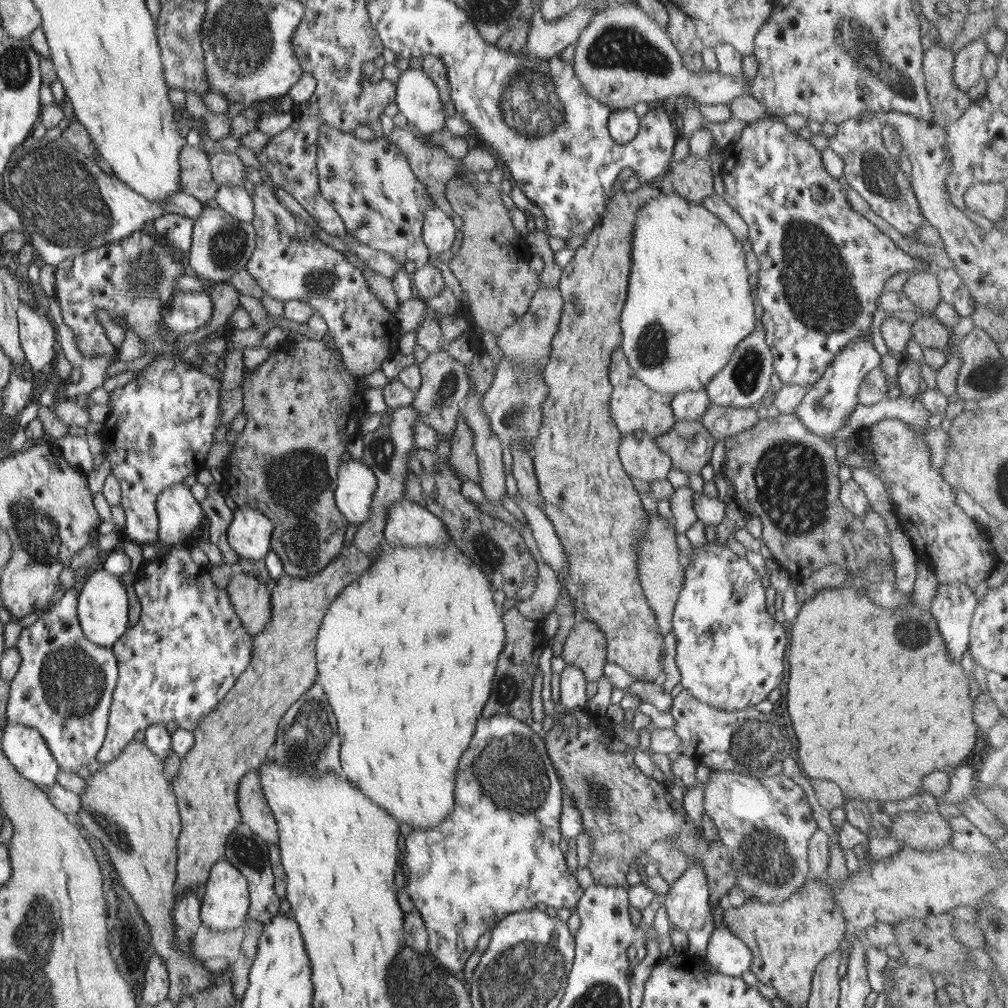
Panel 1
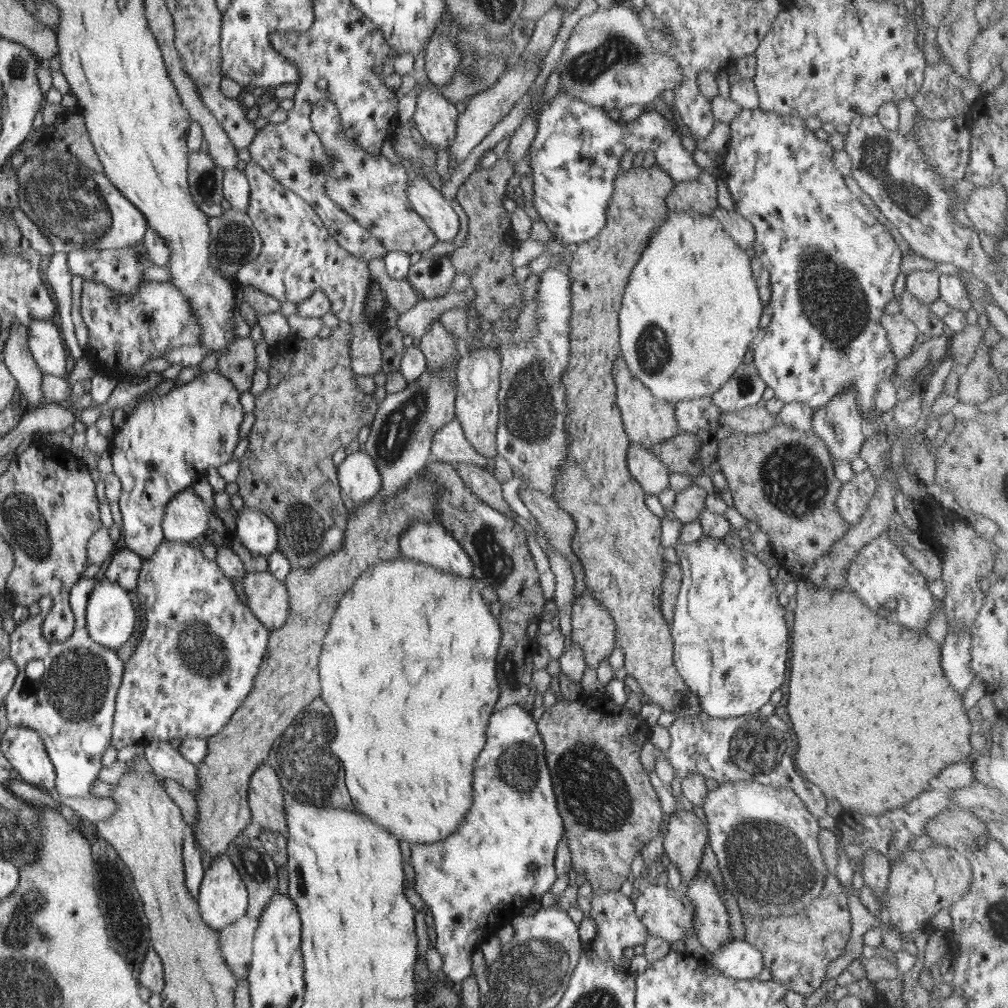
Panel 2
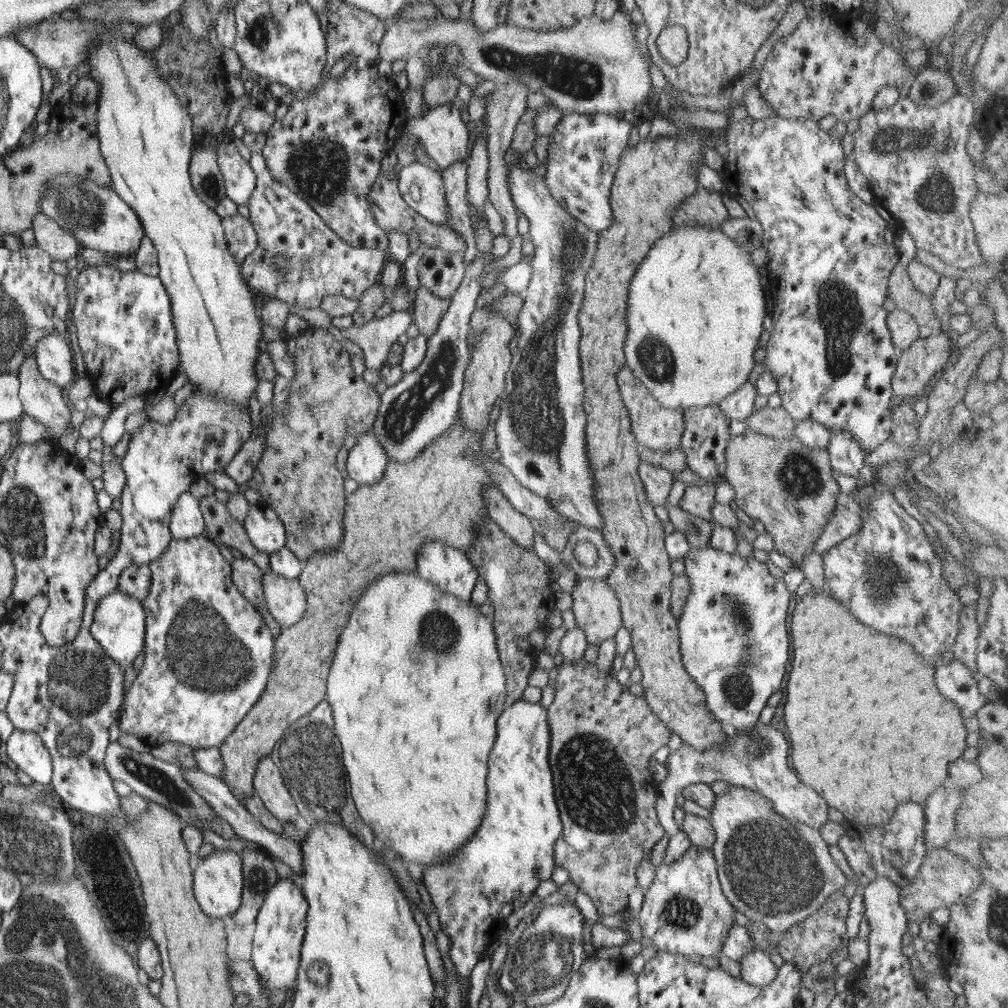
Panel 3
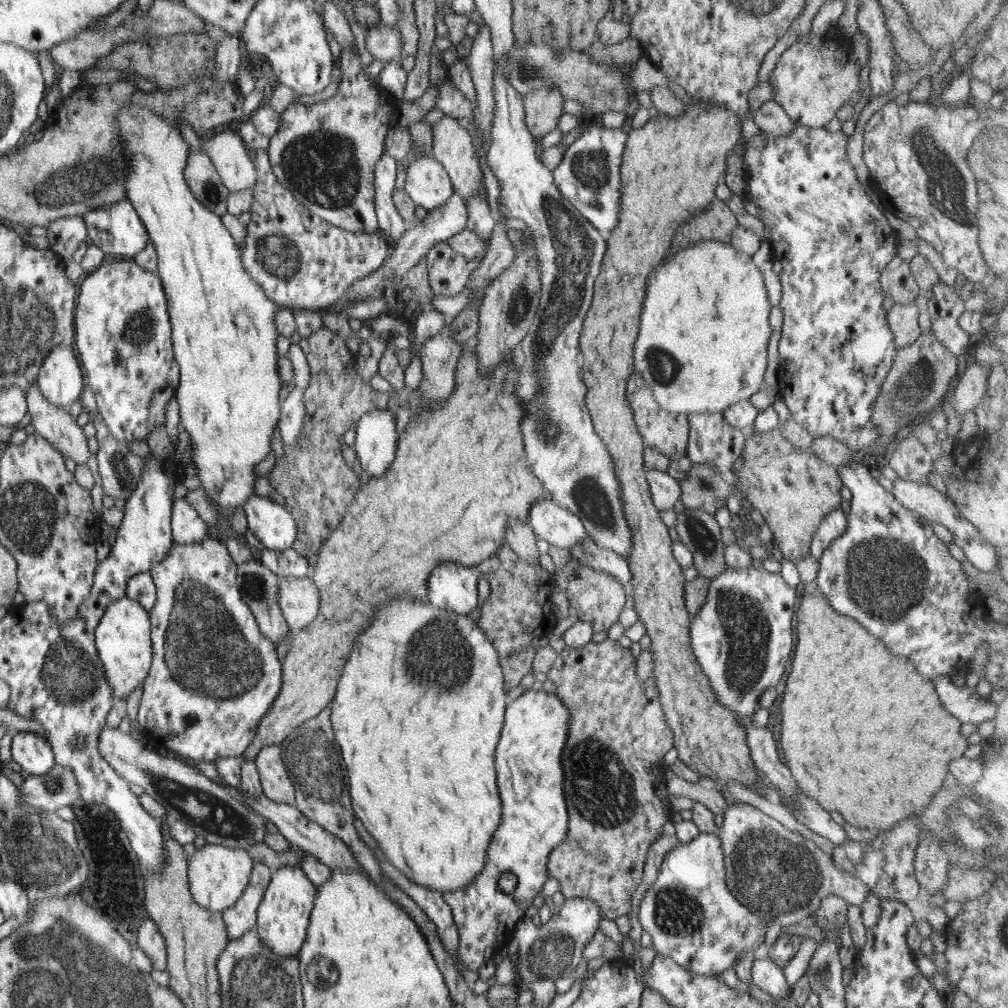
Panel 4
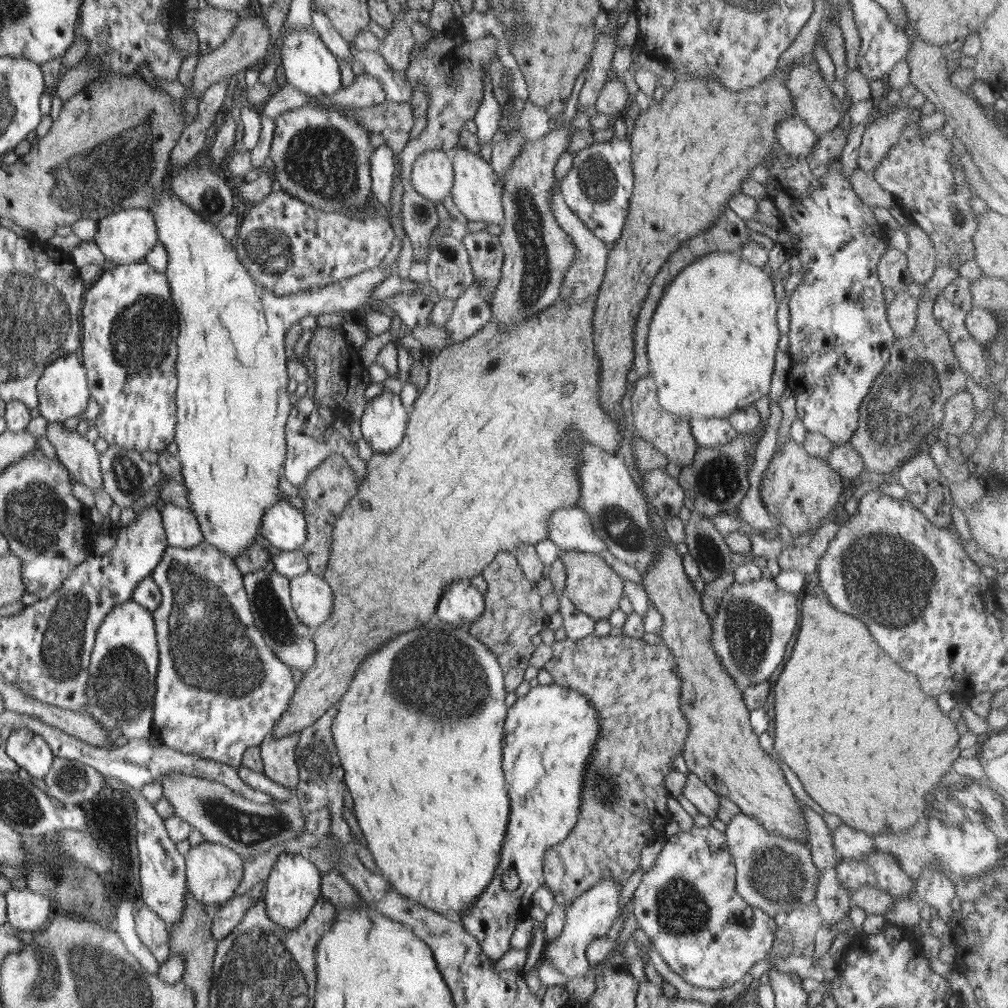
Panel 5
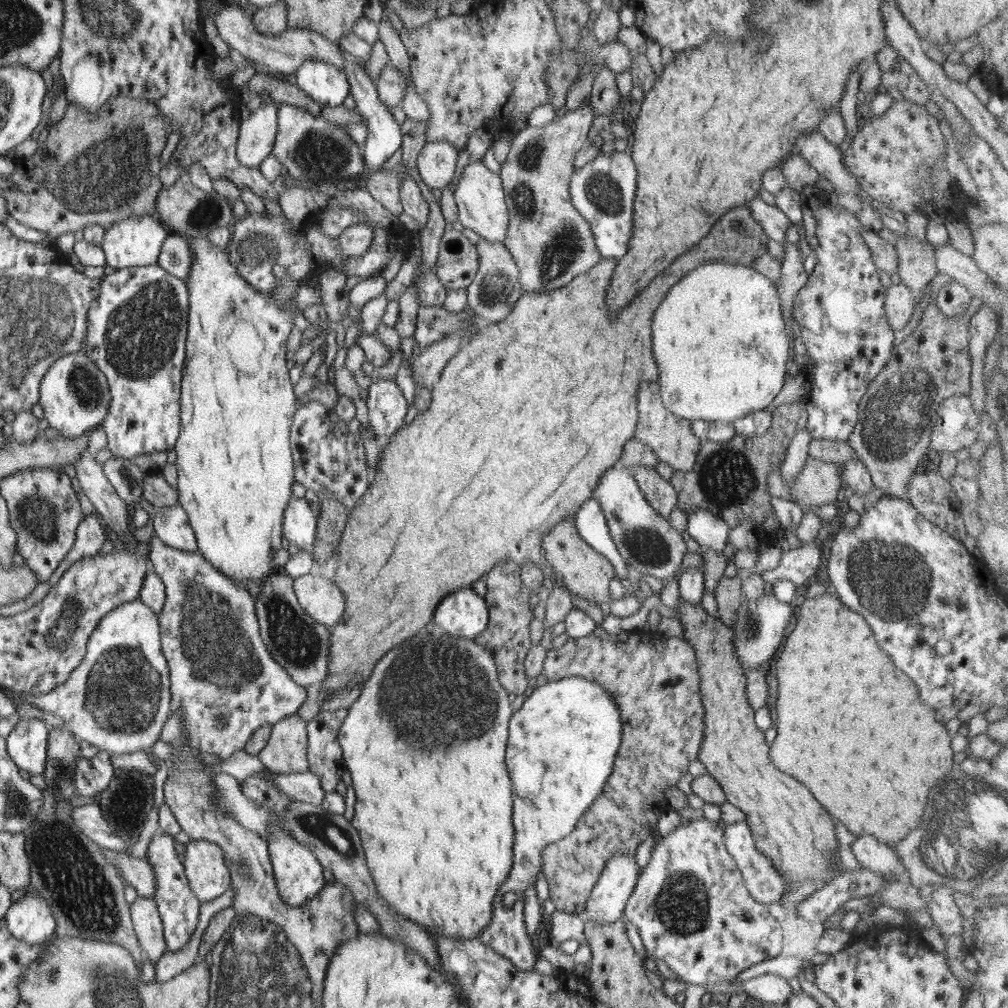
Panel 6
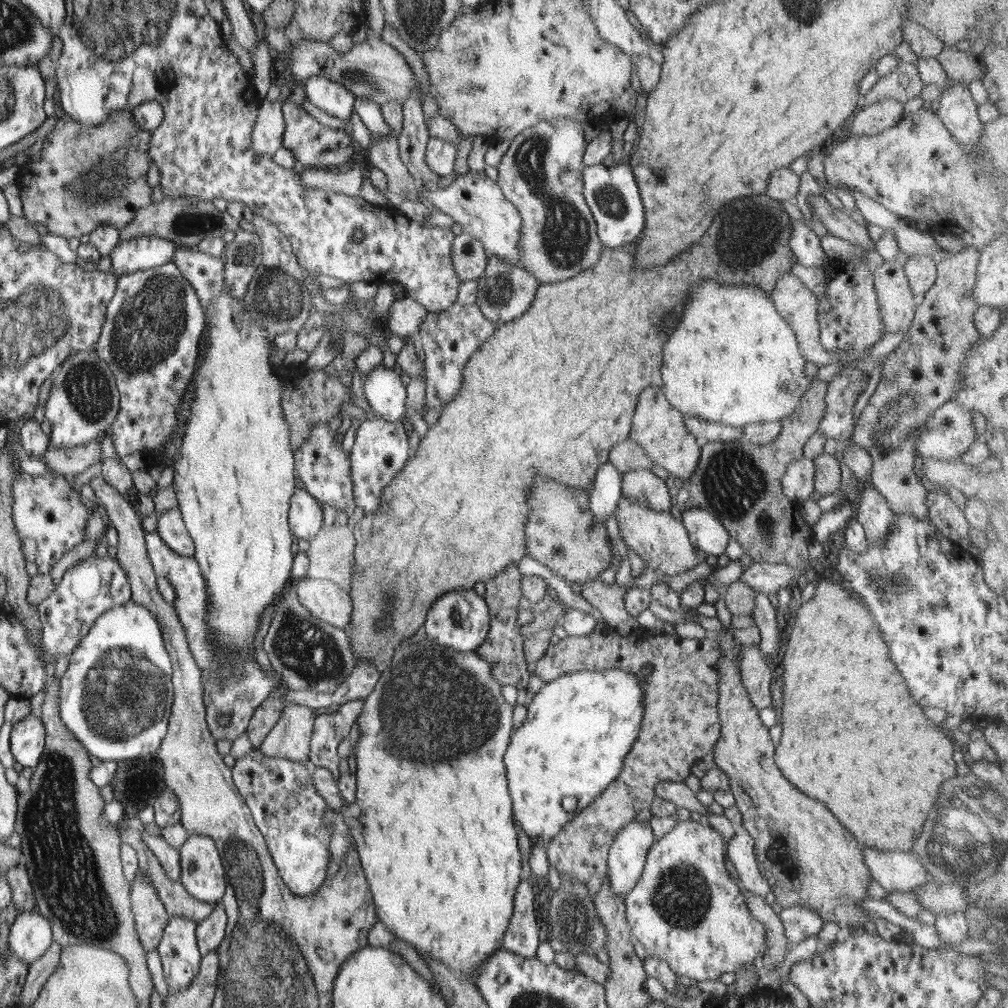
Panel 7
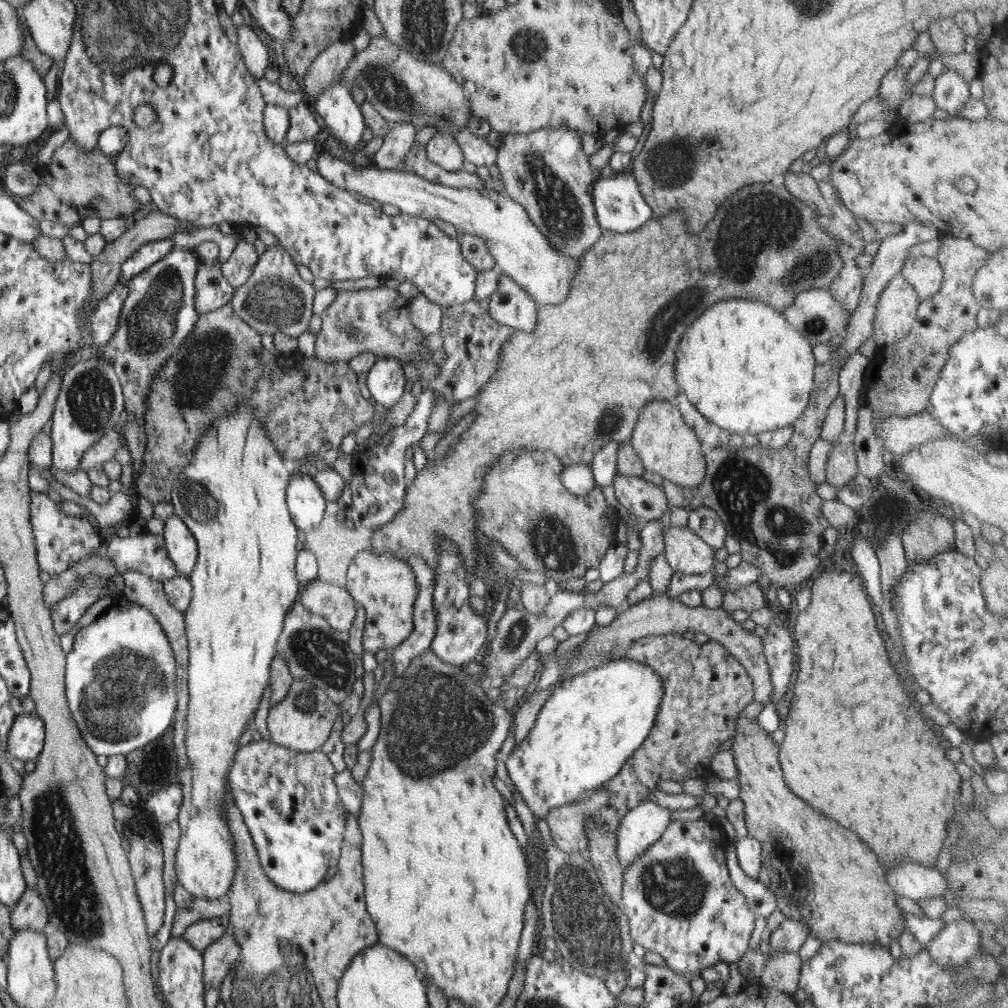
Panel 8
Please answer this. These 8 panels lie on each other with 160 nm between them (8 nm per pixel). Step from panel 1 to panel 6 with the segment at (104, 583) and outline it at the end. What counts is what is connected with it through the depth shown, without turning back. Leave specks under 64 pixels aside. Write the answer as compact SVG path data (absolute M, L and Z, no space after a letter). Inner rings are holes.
M140 598L117 606L114 614L106 614L102 626L90 638L90 650L85 660L70 674L69 681L42 696L21 694L25 702L31 702L52 713L66 725L73 735L93 744L98 750L112 754L130 754L145 750L155 762L153 776L155 788L153 807L159 808L164 800L164 782L169 775L162 758L152 753L154 744L161 739L165 724L174 715L170 708L170 673L168 659L160 650L158 616Z

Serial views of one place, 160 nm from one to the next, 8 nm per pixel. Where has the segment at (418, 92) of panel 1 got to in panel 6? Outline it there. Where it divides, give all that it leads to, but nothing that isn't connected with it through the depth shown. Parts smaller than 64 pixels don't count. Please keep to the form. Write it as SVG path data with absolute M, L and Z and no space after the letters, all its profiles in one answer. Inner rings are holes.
M465 161L456 179L453 198L458 208L458 219L464 229L474 231L480 239L503 243L510 220L508 220L508 206L504 200L504 189L500 176L488 170L482 161Z

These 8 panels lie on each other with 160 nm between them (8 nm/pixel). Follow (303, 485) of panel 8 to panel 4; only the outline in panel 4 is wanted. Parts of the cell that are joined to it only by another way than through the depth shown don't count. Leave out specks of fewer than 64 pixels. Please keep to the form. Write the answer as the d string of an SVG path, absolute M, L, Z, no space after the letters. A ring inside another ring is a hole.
M254 494L246 501L243 509L249 529L264 548L273 551L292 548L297 533L297 522L284 505Z

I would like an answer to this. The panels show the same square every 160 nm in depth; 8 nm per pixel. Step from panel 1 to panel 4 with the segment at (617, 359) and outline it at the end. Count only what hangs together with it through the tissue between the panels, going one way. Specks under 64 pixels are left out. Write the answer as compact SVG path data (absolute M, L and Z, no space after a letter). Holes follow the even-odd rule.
M636 372L628 377L626 398L646 446L660 450L668 460L678 461L680 457L686 456L686 446L689 441L689 417L686 413L673 413L662 408L656 402L650 385Z

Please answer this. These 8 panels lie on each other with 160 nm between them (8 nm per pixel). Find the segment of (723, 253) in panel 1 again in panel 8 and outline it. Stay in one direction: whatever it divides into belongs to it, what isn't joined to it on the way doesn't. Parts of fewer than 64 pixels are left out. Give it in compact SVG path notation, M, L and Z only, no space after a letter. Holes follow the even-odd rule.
M734 298L728 302L716 302L690 324L690 330L686 330L682 342L678 343L675 375L680 392L720 430L744 434L776 431L792 426L809 405L815 388L816 363L812 347L778 310L762 302Z

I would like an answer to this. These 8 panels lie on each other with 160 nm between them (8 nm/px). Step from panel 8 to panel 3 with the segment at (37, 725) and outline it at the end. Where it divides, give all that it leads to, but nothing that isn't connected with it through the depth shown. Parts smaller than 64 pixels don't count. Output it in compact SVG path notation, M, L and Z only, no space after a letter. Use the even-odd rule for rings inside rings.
M15 729L6 743L10 760L34 783L48 786L53 781L52 755L37 732Z

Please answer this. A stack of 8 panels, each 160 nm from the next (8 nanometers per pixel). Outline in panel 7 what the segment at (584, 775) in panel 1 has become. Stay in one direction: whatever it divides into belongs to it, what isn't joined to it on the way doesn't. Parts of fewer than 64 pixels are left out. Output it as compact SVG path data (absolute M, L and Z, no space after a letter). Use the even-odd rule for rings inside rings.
M607 624L600 632L584 636L560 639L555 646L549 646L537 666L531 672L540 677L543 684L553 682L564 674L581 670L601 671L618 669L630 672L640 678L642 686L642 725L637 741L625 756L621 773L596 800L592 801L579 814L573 817L558 831L558 834L545 844L549 864L554 866L560 876L568 875L579 883L586 883L588 892L596 896L601 881L607 876L607 858L609 848L617 832L630 821L650 821L653 813L650 805L655 797L658 782L670 781L685 783L691 775L690 768L695 762L702 761L706 754L715 750L720 738L720 720L718 718L718 663L722 659L722 650L714 640L681 638L676 633L656 633L645 628L636 628L626 636L620 636Z

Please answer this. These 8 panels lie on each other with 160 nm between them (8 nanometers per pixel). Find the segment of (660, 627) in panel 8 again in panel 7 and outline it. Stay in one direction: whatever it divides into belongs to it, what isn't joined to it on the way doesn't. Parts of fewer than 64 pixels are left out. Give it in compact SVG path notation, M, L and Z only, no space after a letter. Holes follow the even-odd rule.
M740 644L740 675L743 686L748 692L753 706L760 712L772 704L770 684L772 682L771 669L767 666L760 646L743 646Z

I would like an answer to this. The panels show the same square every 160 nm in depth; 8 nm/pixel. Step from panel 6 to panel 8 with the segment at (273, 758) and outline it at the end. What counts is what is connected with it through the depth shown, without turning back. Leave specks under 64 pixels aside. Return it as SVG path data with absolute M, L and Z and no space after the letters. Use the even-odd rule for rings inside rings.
M295 680L288 690L288 696L270 708L267 720L268 732L274 743L295 751L311 753L320 750L327 741L334 721L340 718L341 714L339 704L326 696L318 686Z

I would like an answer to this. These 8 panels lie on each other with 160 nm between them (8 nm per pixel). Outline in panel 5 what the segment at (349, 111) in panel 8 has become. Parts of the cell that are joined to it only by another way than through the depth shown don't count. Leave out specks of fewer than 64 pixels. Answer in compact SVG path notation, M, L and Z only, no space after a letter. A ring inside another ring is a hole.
M313 26L290 31L284 39L281 54L286 82L301 90L304 94L310 97L328 99L342 87L337 58L319 39L319 36L313 30Z

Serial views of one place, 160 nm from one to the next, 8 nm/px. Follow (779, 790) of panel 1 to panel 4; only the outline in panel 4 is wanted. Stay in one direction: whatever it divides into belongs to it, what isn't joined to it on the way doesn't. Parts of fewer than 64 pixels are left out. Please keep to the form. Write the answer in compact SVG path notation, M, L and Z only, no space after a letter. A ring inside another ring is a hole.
M730 802L723 814L723 825L718 836L722 841L728 888L738 902L754 911L754 914L760 915L770 925L775 922L782 928L790 927L798 920L810 918L821 905L821 900L830 893L859 907L869 895L867 884L862 879L836 867L832 856L823 853L812 839L786 829L780 821L750 804Z

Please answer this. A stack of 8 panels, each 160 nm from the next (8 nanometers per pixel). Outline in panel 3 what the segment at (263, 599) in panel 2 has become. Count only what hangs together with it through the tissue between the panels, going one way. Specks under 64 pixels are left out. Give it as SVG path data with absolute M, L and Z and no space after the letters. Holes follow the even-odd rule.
M268 570L264 573L262 584L266 608L282 628L302 620L308 601L298 579L290 580Z

